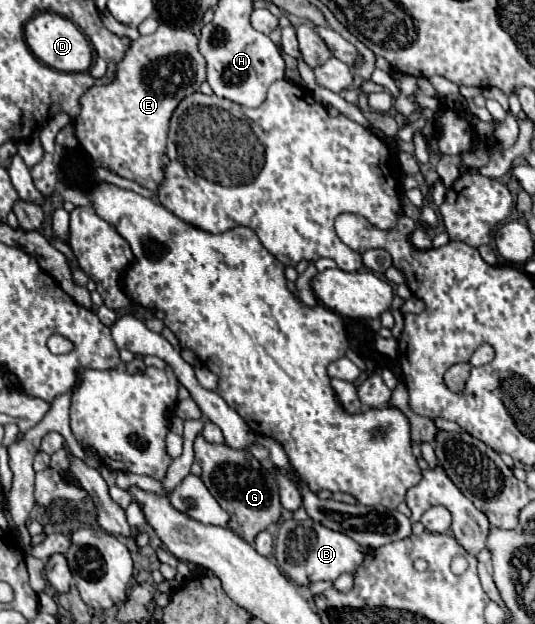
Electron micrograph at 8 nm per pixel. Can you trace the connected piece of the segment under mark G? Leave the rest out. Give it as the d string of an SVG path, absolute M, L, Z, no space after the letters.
M198 436L194 442L194 452L196 460L202 466L202 480L206 488L216 498L220 508L230 514L228 528L238 532L242 540L252 544L258 532L280 520L282 504L278 482L248 450L234 450L226 444L210 444L202 436Z

